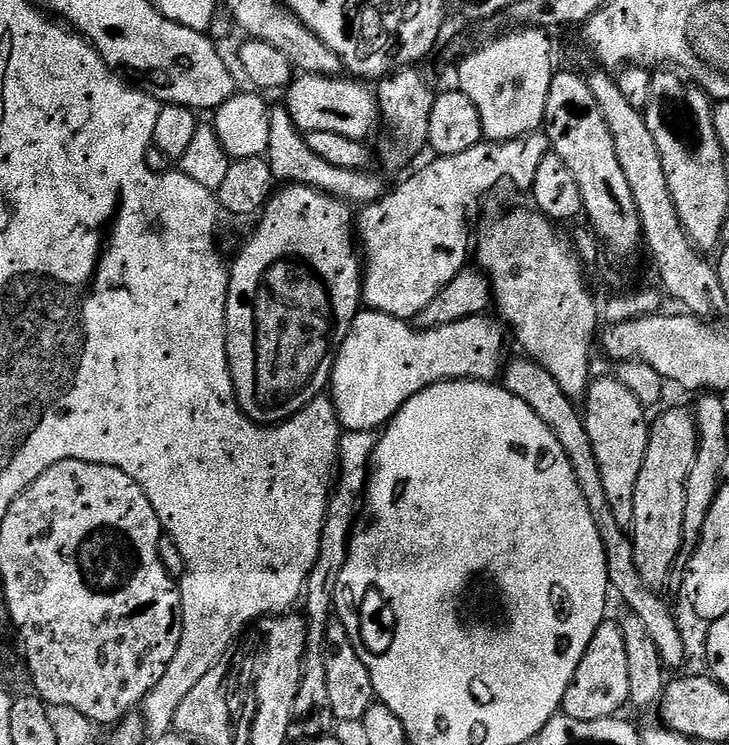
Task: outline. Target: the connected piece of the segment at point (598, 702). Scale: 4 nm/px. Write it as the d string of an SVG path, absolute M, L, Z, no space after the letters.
M605 622L594 634L586 654L576 671L572 685L566 690L562 705L563 715L572 719L600 720L604 717L615 717L616 712L625 703L629 703L628 663L626 662L626 642L624 629L619 623Z

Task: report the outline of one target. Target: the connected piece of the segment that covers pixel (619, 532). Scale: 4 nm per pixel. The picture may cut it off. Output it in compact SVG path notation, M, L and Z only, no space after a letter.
M531 358L523 359L516 360L513 364L511 361L507 365L506 371L502 376L503 387L507 388L510 394L522 398L522 402L526 402L526 406L530 406L534 410L534 414L538 414L538 418L542 418L542 422L546 422L546 426L556 435L558 442L562 442L562 450L566 450L566 458L570 458L570 466L578 478L578 486L586 498L586 506L590 506L590 518L594 518L594 526L598 526L598 538L602 538L602 546L608 555L608 583L611 591L615 595L617 592L624 599L624 604L628 607L627 611L631 615L642 618L642 626L646 626L646 631L649 632L650 639L654 641L654 646L658 646L658 654L661 662L664 663L665 669L672 670L672 668L682 667L684 664L684 636L680 633L680 628L676 625L676 620L672 617L672 612L668 609L667 602L660 597L660 594L645 588L642 578L638 574L638 566L634 562L632 537L625 529L618 526L618 518L614 518L614 510L610 506L610 498L606 498L606 486L602 482L600 463L596 460L596 448L590 442L590 434L588 433L588 428L584 425L584 416L581 409L580 412L576 409L578 407L577 401L571 400L562 390L562 386L558 386L558 382L554 382L554 374L547 372L541 364L536 363Z

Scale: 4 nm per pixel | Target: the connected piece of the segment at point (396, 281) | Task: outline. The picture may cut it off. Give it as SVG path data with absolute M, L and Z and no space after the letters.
M533 134L523 136L517 140L502 140L499 142L481 142L470 146L470 150L462 150L462 154L450 154L449 156L436 156L432 158L425 168L420 168L413 174L409 180L404 180L396 189L389 191L380 197L379 200L373 200L372 203L363 205L359 209L358 215L354 220L354 228L358 233L359 243L362 245L362 300L365 305L373 312L381 312L387 316L393 316L399 320L409 322L415 321L418 314L422 314L422 310L426 310L426 306L430 306L430 302L434 302L434 298L438 298L438 294L442 294L442 290L446 290L446 286L450 286L450 282L454 282L454 278L465 271L467 260L470 260L470 240L468 244L468 211L479 202L480 196L487 194L491 188L499 186L503 180L513 180L518 187L524 190L531 189L534 182L534 174L538 174L538 166L542 166L542 158L547 156L550 151L550 145L547 135Z

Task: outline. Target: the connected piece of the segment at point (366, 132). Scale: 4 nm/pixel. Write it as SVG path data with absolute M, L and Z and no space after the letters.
M300 74L286 89L286 107L290 118L301 132L327 130L330 134L346 134L346 138L367 141L368 136L382 128L382 113L377 93L367 83L356 78Z

